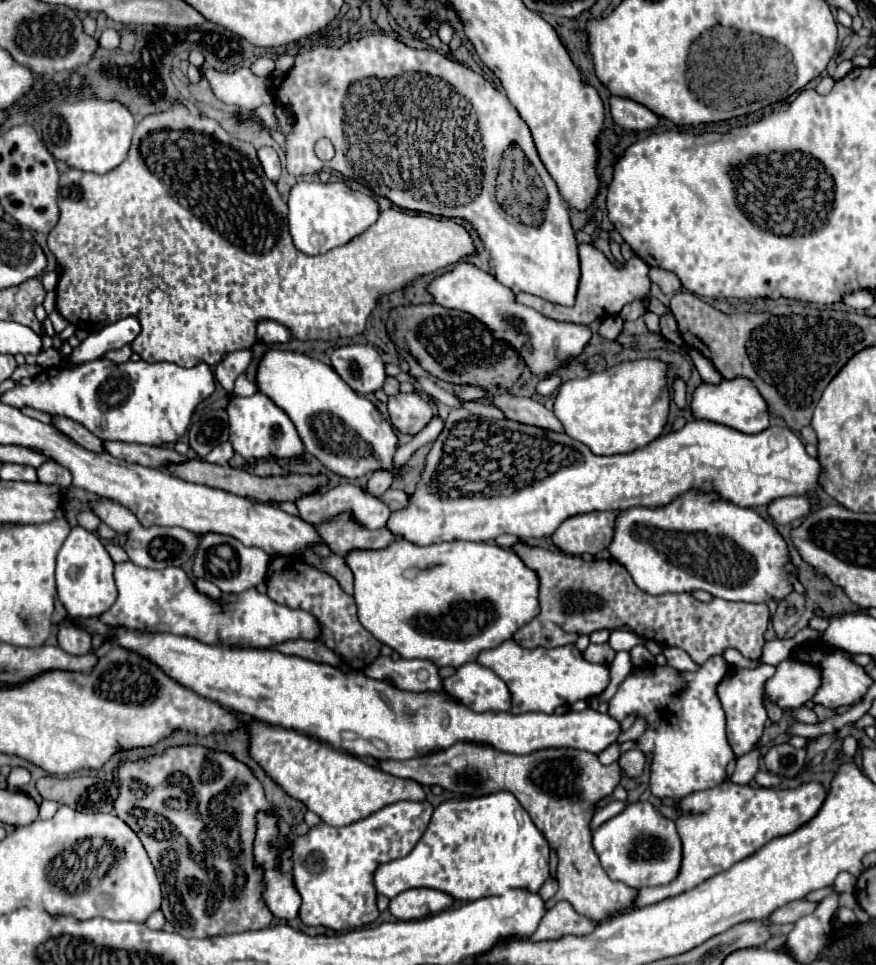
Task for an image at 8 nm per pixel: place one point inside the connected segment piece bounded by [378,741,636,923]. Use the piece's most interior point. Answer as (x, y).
(558, 787)

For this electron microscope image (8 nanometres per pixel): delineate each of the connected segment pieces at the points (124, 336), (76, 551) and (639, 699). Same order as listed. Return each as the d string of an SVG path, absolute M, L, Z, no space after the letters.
M120 319L104 327L102 331L88 335L76 349L72 349L72 353L68 355L68 363L76 367L88 361L100 359L104 357L106 351L120 349L132 343L132 339L136 337L136 331L140 331L140 323L136 323L136 319Z
M74 527L70 531L56 559L56 587L58 599L70 617L100 617L114 605L118 597L114 561L96 533L90 533L84 527Z
M714 655L708 659L696 673L680 673L672 667L652 667L640 669L638 675L628 675L620 685L616 695L610 699L608 713L622 721L626 715L636 713L644 717L648 727L642 737L638 737L638 749L644 753L652 753L652 771L650 771L650 791L658 799L674 799L680 801L690 793L712 789L726 779L726 765L732 761L732 749L726 741L726 717L724 709L716 695L716 685L726 675L730 665L722 659L722 655Z

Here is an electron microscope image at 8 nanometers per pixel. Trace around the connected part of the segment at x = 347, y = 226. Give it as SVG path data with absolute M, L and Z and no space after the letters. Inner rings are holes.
M344 181L338 183L296 183L288 197L288 227L292 239L300 251L306 255L326 253L334 247L346 245L360 237L368 227L372 227L380 215L380 207L372 195L362 191L352 191Z

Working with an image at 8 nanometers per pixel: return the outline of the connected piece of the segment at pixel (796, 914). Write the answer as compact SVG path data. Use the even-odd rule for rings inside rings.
M792 901L786 903L784 907L778 907L772 915L768 915L768 921L774 925L784 925L784 923L796 923L800 917L812 913L816 907L816 903L808 903L808 901Z

